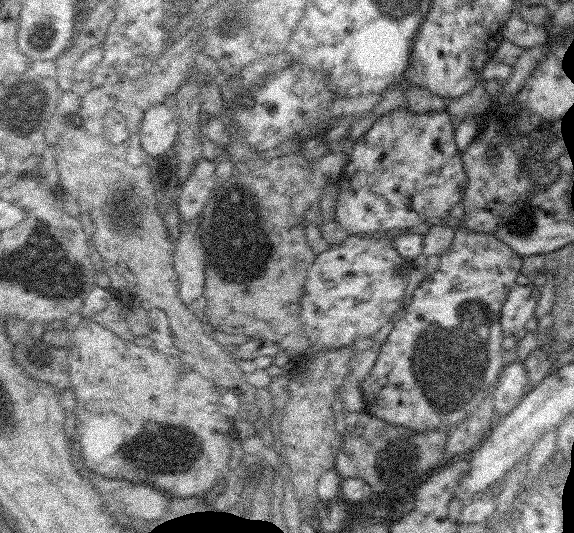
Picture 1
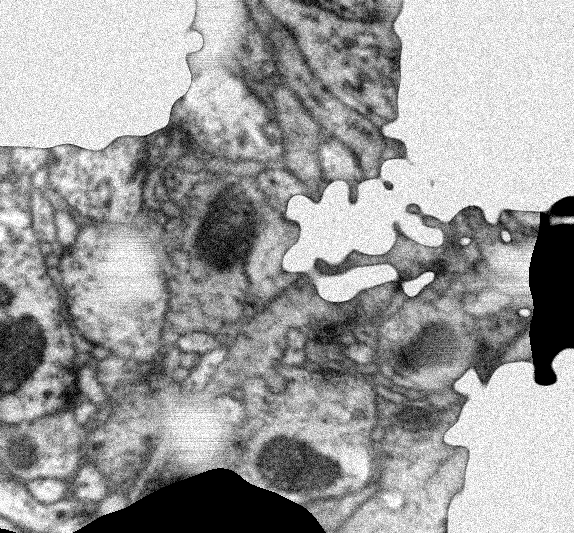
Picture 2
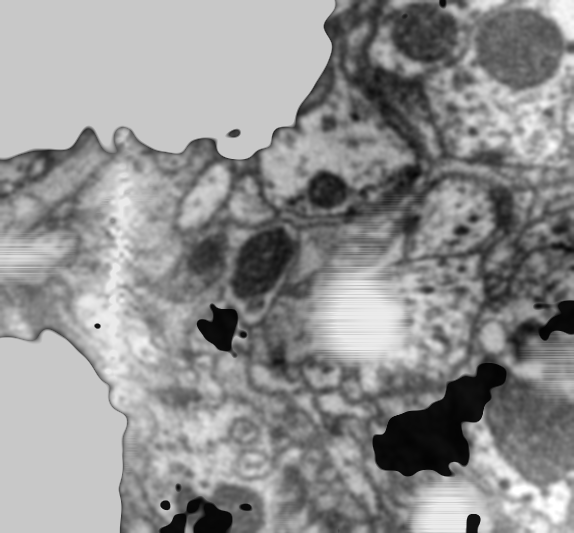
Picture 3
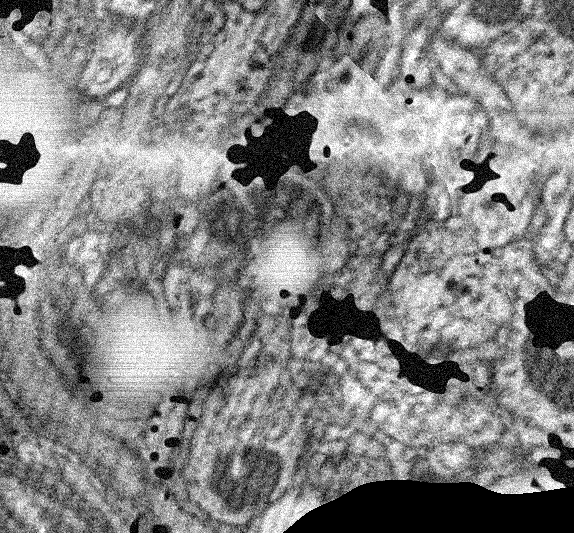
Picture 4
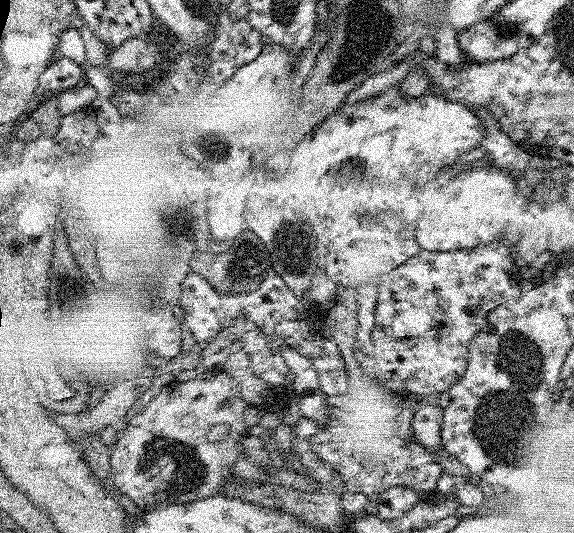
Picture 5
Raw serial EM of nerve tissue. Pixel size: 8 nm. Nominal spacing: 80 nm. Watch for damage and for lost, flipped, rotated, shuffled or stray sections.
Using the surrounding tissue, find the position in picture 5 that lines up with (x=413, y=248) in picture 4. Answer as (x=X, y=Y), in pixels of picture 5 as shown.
(x=395, y=276)

